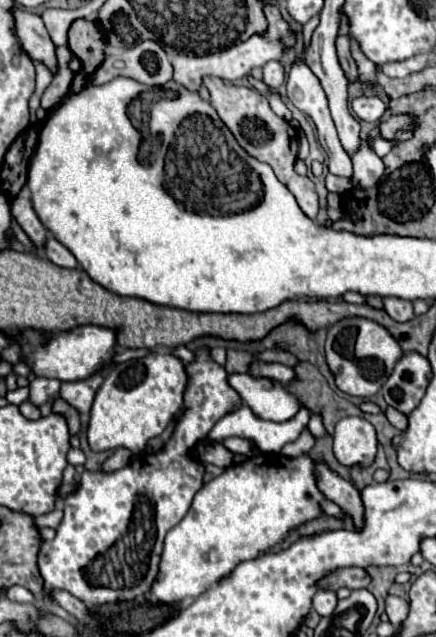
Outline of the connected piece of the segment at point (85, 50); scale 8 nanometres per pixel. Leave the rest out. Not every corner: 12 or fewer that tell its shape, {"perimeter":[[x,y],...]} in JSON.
{"perimeter":[[76,19],[68,47],[82,63],[70,93],[78,93],[104,61],[108,37],[90,39],[92,23]]}

